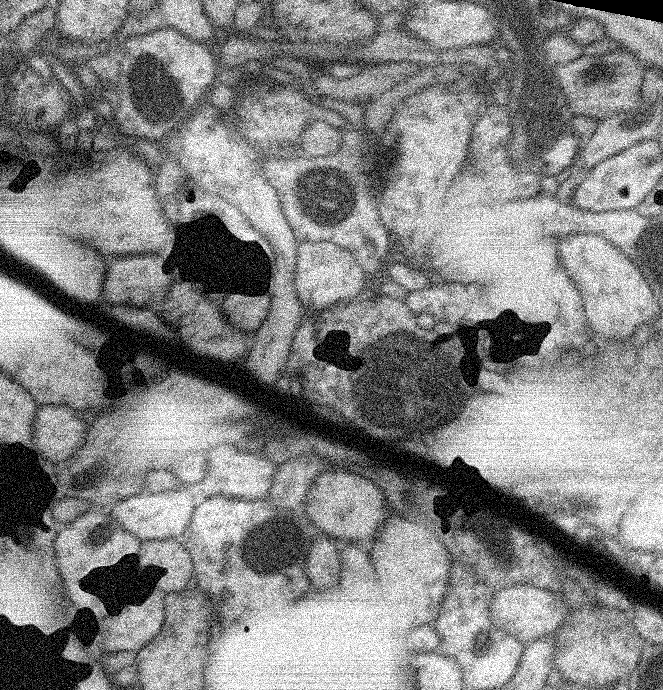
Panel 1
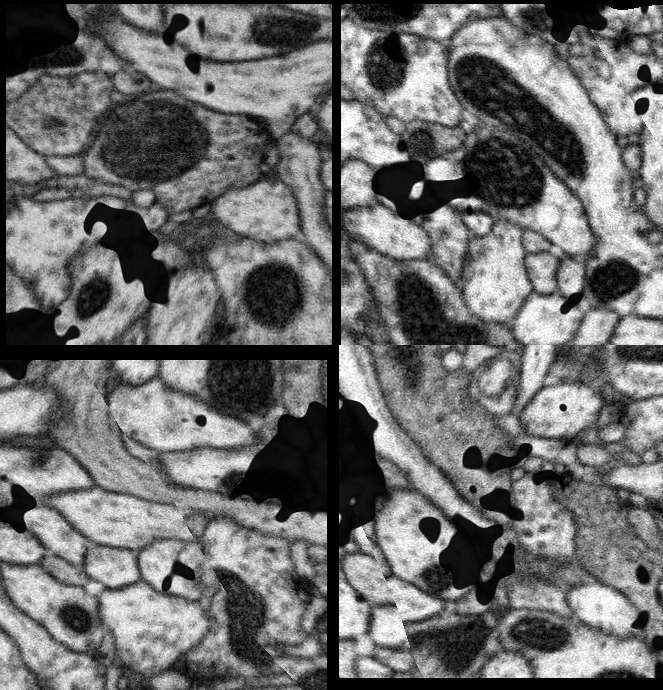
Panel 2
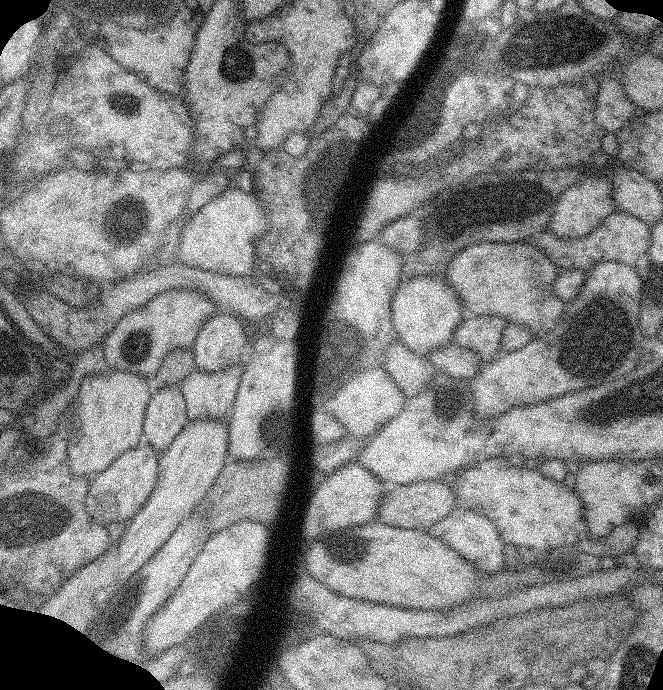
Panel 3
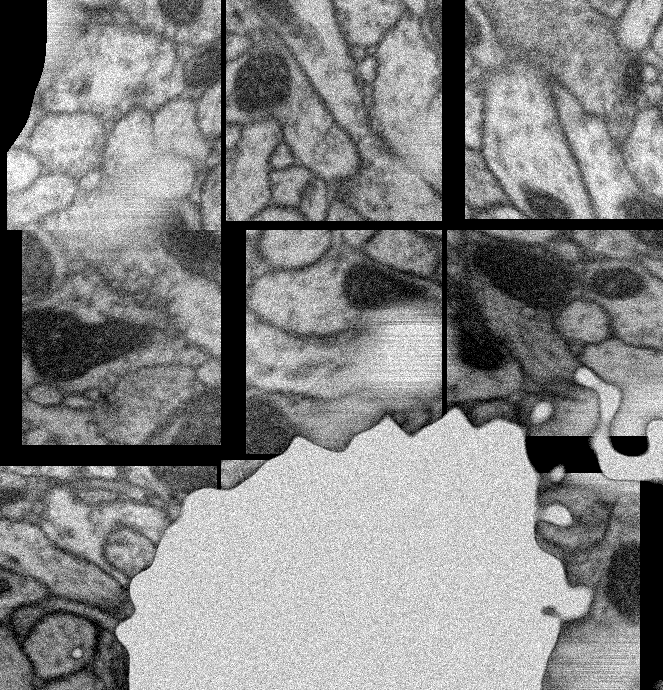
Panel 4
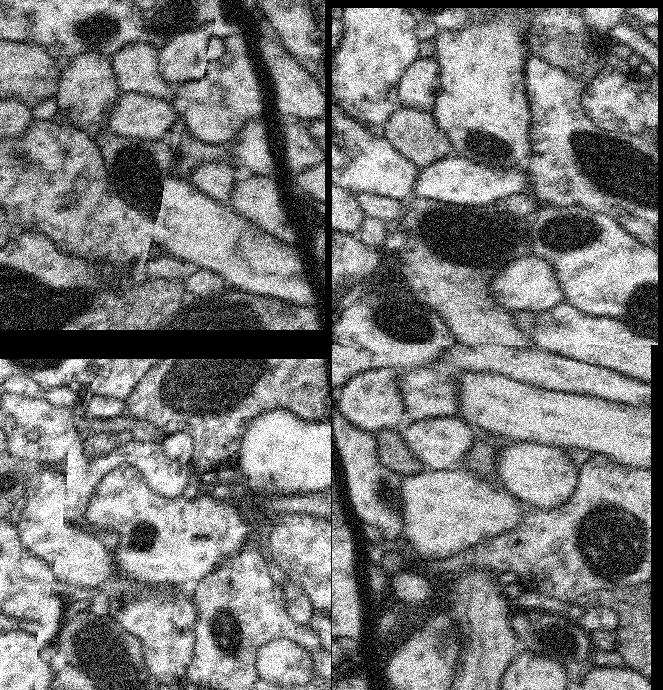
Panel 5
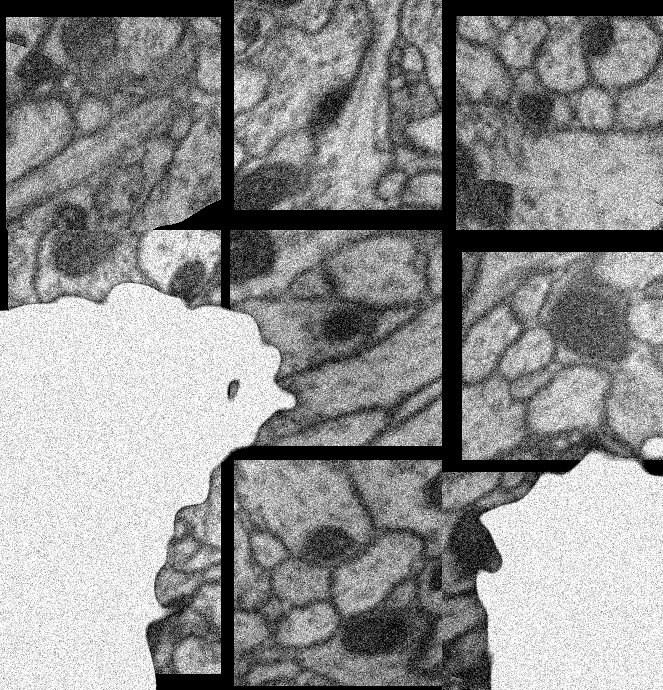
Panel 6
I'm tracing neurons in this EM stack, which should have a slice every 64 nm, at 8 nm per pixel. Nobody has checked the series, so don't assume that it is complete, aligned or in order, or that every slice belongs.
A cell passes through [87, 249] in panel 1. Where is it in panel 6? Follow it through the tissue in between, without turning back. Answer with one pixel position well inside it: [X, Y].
[658, 321]

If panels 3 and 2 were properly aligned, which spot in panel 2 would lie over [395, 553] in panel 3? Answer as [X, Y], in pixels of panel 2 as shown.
[408, 547]

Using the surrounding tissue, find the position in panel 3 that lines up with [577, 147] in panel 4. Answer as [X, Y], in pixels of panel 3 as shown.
[387, 613]

